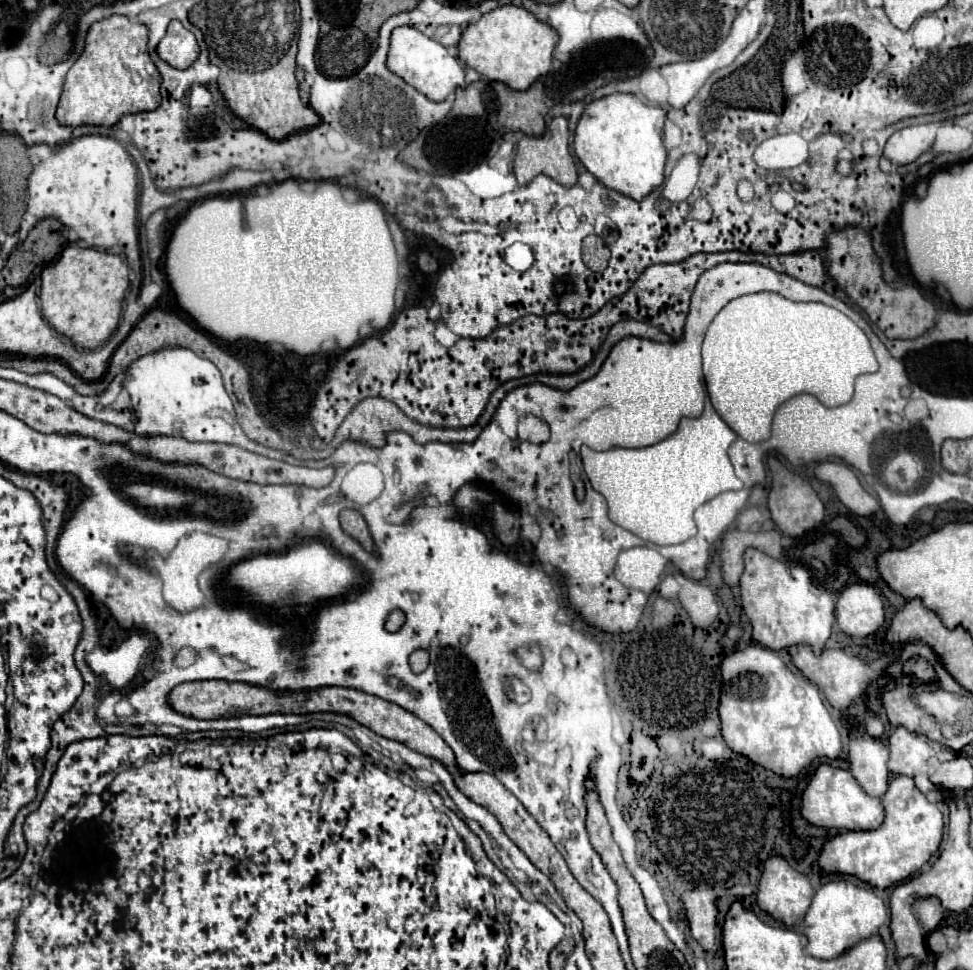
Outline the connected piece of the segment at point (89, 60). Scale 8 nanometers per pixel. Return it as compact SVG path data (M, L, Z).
M111 16L101 22L95 22L89 28L85 50L83 50L81 58L73 64L73 68L67 72L55 118L65 126L91 124L91 126L109 128L109 126L117 124L119 118L125 114L155 110L161 102L159 86L161 86L161 76L147 54L147 28L139 22L129 20L127 16Z

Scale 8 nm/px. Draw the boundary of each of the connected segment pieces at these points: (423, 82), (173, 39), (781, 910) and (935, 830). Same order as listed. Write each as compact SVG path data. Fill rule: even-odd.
M401 26L393 30L391 48L387 56L387 68L399 78L403 78L409 86L419 90L427 98L431 98L433 102L441 102L447 96L451 96L457 88L465 88L465 70L459 64L459 60L451 56L443 44L421 34L415 28Z
M173 20L167 28L167 34L163 36L163 40L157 46L157 54L169 66L185 70L197 60L199 46L197 46L193 32L185 30L179 20Z
M771 856L765 862L763 876L759 880L759 892L757 892L757 904L771 914L775 920L783 922L785 926L793 926L809 908L813 898L813 888L811 882L805 874L797 872L783 856Z
M895 776L881 802L885 808L885 820L877 830L845 832L823 846L819 856L823 872L853 874L875 888L889 888L907 880L937 852L941 844L943 816L939 808L915 788L909 776Z

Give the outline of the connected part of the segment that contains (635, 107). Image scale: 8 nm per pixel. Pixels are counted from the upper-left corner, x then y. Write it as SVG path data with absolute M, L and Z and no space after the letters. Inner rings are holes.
M611 94L593 100L581 114L573 148L583 166L607 188L613 188L633 200L641 200L653 188L663 184L665 146L663 146L665 110L643 104L633 94Z

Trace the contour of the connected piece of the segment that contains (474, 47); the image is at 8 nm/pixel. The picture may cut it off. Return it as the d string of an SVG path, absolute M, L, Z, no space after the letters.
M501 6L483 14L477 22L469 24L459 40L459 58L489 80L507 84L513 90L527 90L539 76L547 74L553 60L553 48L557 44L557 32L537 20L521 6Z

